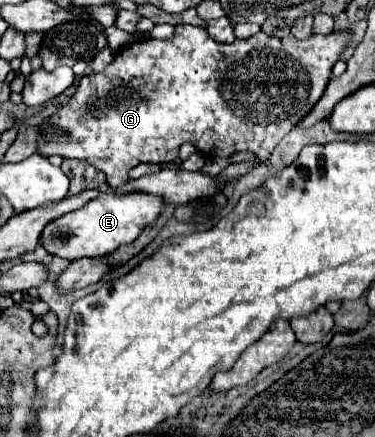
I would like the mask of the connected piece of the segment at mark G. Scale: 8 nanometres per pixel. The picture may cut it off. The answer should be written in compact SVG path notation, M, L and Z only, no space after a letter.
M177 25L175 27L175 33L173 37L169 39L145 39L145 41L137 41L137 43L131 43L129 47L121 49L115 59L111 61L111 65L101 71L101 73L91 73L91 75L85 75L81 77L79 85L77 85L77 91L75 95L71 97L69 105L65 105L53 119L49 119L51 123L43 123L39 129L41 129L41 141L39 141L39 153L43 153L45 157L49 155L61 155L65 159L83 159L87 161L89 165L93 165L95 169L103 171L107 175L107 183L109 187L117 189L121 185L127 183L129 179L129 169L133 169L135 165L139 163L169 163L169 161L175 161L177 155L179 155L179 147L183 143L191 143L199 153L205 153L209 157L231 157L233 153L241 153L241 151L251 151L257 155L259 161L265 161L275 145L291 131L291 127L295 127L309 111L311 107L321 99L325 87L327 87L327 81L331 77L331 67L339 61L341 53L345 51L345 47L349 45L349 41L353 39L353 31L351 29L343 29L343 31L333 31L329 35L311 35L307 39L297 39L293 35L287 35L283 39L277 39L277 37L271 37L271 35L265 35L263 31L259 31L255 37L249 37L247 41L233 41L231 45L223 45L223 43L217 43L213 41L205 29L201 27L193 27L193 25Z

